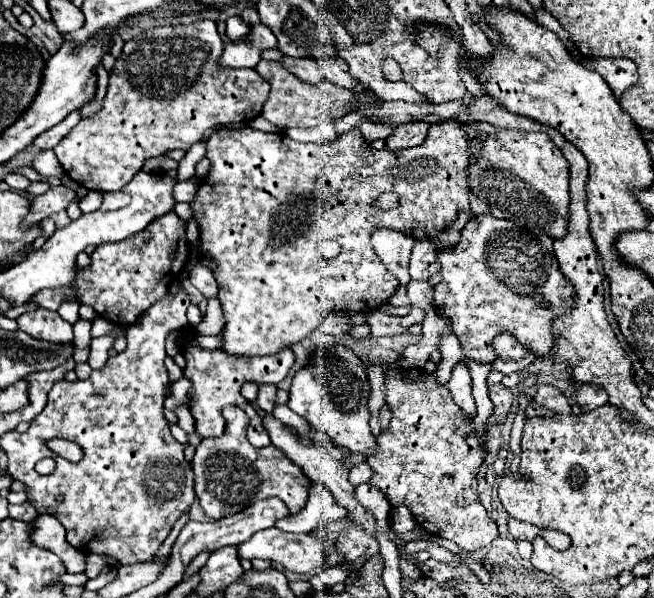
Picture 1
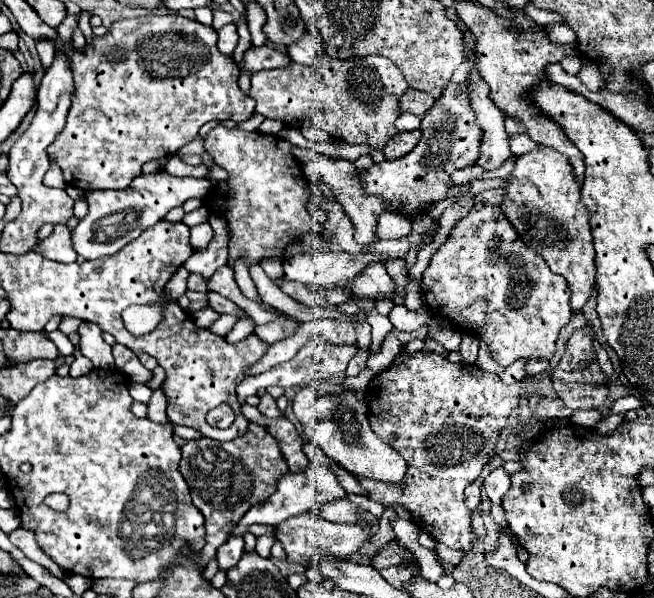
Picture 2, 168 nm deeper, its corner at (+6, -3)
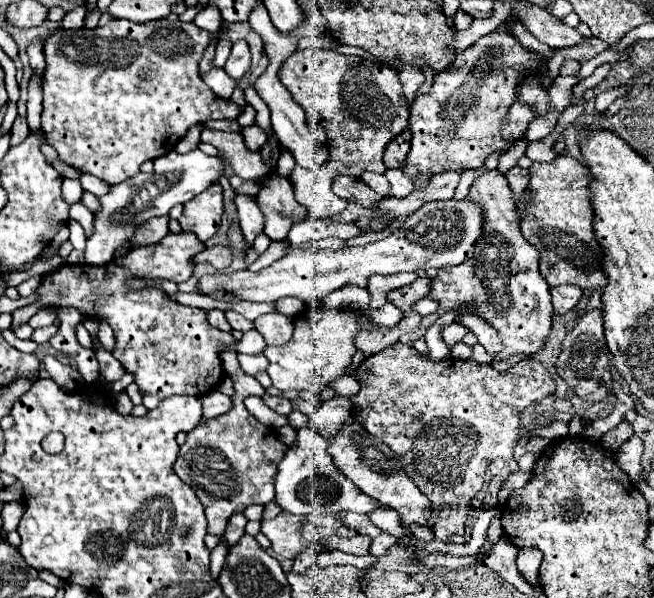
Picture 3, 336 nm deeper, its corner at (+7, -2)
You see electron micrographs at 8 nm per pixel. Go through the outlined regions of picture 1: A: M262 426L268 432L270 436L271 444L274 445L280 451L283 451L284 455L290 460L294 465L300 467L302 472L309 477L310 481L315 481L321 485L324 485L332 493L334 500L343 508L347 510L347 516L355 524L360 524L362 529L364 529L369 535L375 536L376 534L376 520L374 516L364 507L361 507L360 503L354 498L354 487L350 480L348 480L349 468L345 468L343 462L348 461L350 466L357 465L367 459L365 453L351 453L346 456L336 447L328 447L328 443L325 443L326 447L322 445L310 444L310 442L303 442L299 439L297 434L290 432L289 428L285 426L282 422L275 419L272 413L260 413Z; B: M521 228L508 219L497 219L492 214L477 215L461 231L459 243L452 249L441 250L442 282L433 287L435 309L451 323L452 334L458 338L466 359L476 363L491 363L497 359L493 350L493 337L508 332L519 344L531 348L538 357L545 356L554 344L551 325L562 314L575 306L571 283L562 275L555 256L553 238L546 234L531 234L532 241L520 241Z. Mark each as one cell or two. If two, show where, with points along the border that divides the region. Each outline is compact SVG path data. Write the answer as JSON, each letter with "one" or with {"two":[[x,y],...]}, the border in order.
{"A":"one","B":"one"}

